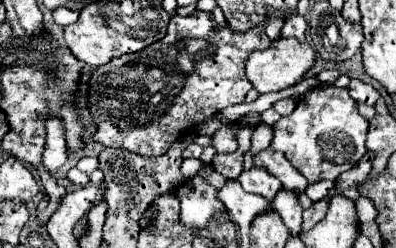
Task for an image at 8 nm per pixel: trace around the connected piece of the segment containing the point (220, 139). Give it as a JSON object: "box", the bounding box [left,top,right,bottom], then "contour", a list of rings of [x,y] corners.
{"box":[212,123,236,153],"contour":[[[224,123],[216,133],[212,145],[218,149],[218,153],[234,153],[236,151],[236,135],[234,135],[234,123]]]}

